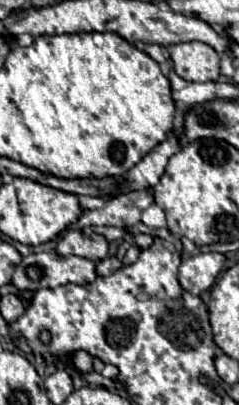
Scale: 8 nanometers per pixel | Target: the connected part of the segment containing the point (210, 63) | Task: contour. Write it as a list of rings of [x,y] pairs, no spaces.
[[[185,42],[167,46],[173,60],[173,70],[189,82],[217,82],[219,54],[203,42]]]

